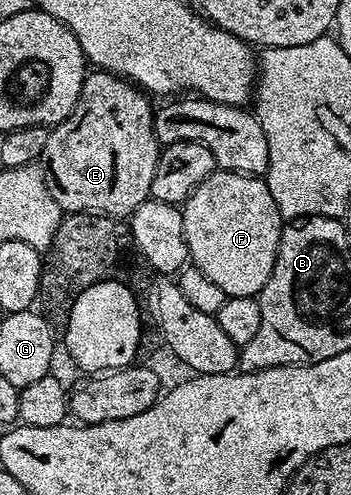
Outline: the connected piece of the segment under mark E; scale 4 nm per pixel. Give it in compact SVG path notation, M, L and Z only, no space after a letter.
M93 69L83 81L79 101L69 117L52 128L40 162L43 164L47 189L65 213L96 213L110 217L132 215L144 199L150 198L151 177L161 155L161 147L153 128L154 104L136 83L112 75L110 71Z

